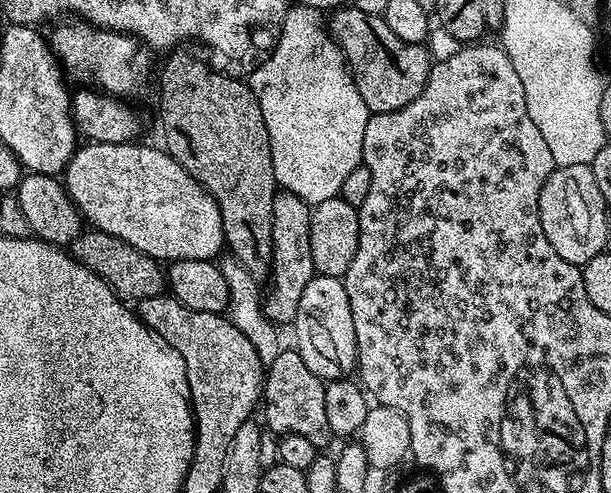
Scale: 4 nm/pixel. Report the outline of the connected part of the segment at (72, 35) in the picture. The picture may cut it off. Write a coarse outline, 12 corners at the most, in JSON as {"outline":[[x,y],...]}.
{"outline":[[78,18],[48,36],[65,75],[130,98],[147,53]]}

